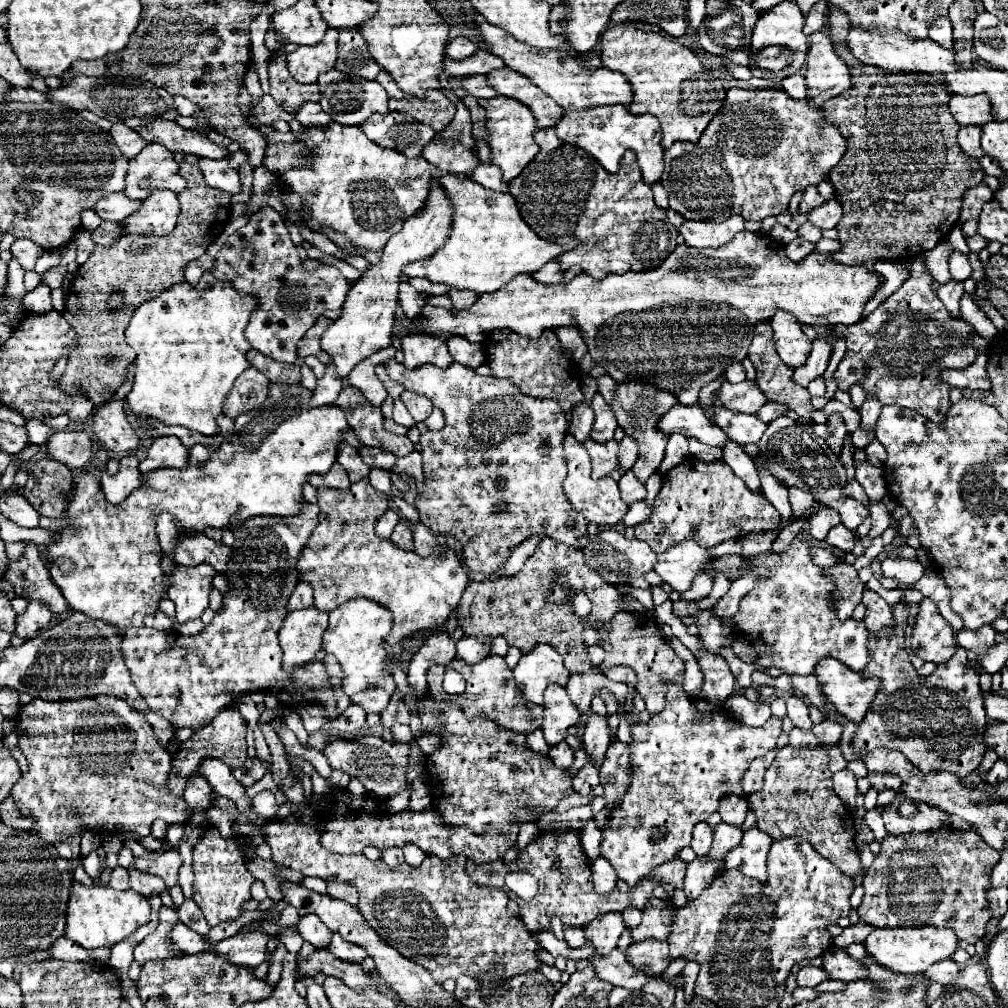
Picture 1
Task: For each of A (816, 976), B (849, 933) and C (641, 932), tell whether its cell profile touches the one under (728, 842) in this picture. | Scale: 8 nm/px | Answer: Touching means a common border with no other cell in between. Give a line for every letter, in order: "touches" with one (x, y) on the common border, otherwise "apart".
A: apart
B: apart
C: apart

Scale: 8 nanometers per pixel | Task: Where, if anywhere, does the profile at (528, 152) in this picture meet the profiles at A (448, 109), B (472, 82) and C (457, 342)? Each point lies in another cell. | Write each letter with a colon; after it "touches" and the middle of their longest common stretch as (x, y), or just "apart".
A: apart
B: touches (488, 98)
C: apart

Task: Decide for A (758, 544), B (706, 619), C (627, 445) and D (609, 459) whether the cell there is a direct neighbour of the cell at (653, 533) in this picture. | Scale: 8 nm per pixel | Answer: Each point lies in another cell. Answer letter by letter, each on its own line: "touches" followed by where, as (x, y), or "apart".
A: touches (759, 531)
B: apart
C: apart
D: apart

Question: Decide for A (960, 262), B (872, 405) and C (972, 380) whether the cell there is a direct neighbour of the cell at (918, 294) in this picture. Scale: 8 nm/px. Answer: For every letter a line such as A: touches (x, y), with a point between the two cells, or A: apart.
A: apart
B: touches (876, 396)
C: touches (954, 368)

